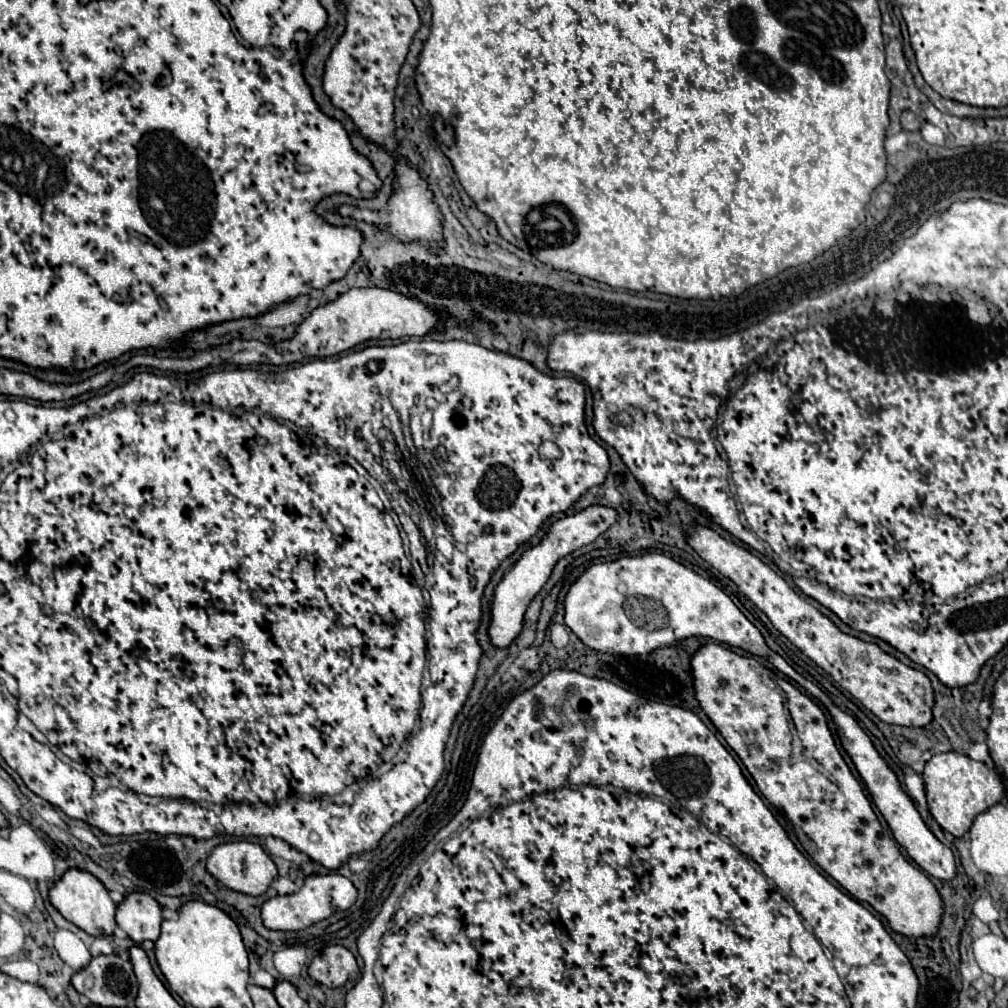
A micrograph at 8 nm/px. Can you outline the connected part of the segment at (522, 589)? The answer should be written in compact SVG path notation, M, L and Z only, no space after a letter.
M588 506L576 514L568 514L564 518L558 518L556 522L550 524L544 540L532 548L528 548L526 552L522 552L522 556L514 562L514 566L502 576L500 584L494 590L494 598L490 604L490 626L488 626L488 636L490 636L490 644L494 648L508 648L516 642L518 634L522 632L522 620L524 620L524 612L530 604L530 600L540 592L540 588L546 584L546 580L550 578L550 572L554 568L554 564L574 552L576 548L594 542L602 532L606 532L612 524L616 522L616 510L610 506Z

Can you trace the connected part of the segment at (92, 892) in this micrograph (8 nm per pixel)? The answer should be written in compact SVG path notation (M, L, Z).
M70 868L64 872L64 876L50 888L48 898L52 902L52 906L72 924L76 924L78 928L82 928L88 934L94 936L104 936L104 934L112 934L116 928L114 922L114 912L116 912L116 904L114 900L108 896L108 890L104 888L104 884L90 872L86 870L78 870L78 868Z

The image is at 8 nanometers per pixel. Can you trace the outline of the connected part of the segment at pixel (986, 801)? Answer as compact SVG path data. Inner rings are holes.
M958 752L934 754L926 762L922 778L926 784L926 798L928 798L930 814L946 832L954 834L956 838L962 838L972 826L972 820L980 812L988 810L992 804L998 804L1006 794L1004 782L994 768L988 768L982 762L974 762L972 758L958 754Z

